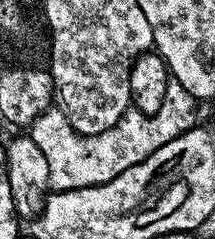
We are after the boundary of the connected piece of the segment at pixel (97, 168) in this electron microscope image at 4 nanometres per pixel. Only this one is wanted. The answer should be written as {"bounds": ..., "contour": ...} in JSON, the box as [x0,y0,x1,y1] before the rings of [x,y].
{"bounds":[31,81,198,192],"contour":[[[170,81],[163,105],[159,105],[154,115],[145,115],[142,111],[130,109],[123,113],[123,117],[119,117],[114,127],[107,129],[102,135],[81,135],[67,121],[60,107],[54,105],[33,122],[31,138],[35,145],[39,145],[43,157],[47,157],[49,185],[54,192],[99,186],[143,161],[184,131],[198,126],[196,106],[198,107],[196,102],[187,101],[183,85]]]}

